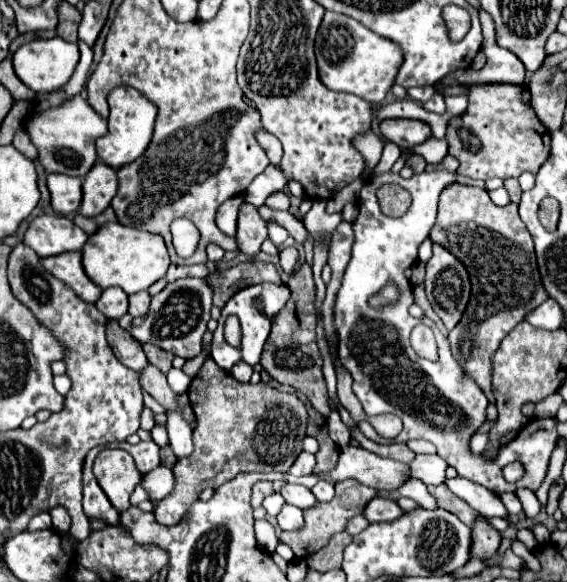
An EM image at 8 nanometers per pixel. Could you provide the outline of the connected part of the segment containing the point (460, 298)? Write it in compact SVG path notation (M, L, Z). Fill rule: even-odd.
M433 244L433 256L427 262L427 274L425 274L425 292L429 302L433 304L433 310L439 314L447 330L451 330L463 316L469 296L471 296L471 284L469 284L469 272L467 268L441 244Z

